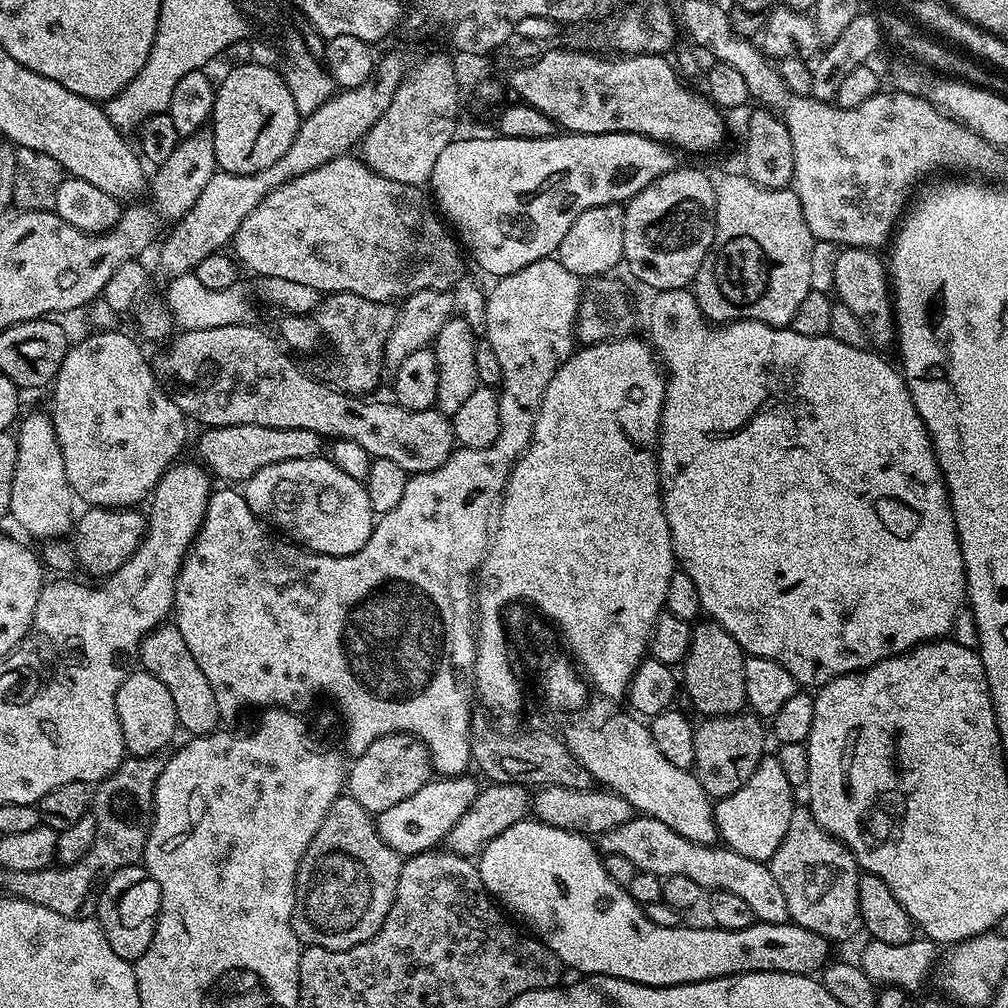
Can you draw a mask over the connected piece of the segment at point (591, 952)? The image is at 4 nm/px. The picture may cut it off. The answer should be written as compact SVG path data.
M526 818L510 830L502 830L478 853L480 877L488 895L495 898L513 917L521 916L532 924L531 931L560 960L565 969L589 976L613 976L655 988L669 988L675 984L693 984L723 976L737 976L743 972L781 972L816 976L829 963L830 942L794 923L746 926L746 930L726 930L715 926L688 928L658 926L650 922L645 909L630 898L627 887L606 874L601 853L589 837L579 832L558 830L558 826Z

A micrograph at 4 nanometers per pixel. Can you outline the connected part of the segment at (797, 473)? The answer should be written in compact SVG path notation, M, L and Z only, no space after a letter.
M675 288L665 292L656 292L653 295L652 305L648 308L648 332L650 343L658 353L658 359L666 373L664 386L664 413L660 415L660 439L658 441L658 471L660 473L660 495L664 498L664 513L666 522L672 531L672 551L676 553L677 565L690 578L694 578L694 586L698 586L698 598L701 609L711 619L720 623L738 642L738 646L748 656L770 658L770 662L778 662L795 678L797 685L807 686L815 690L828 684L834 678L845 676L851 672L861 672L863 668L874 666L891 656L909 652L918 644L929 640L939 640L947 637L960 612L960 607L965 607L968 595L968 583L962 562L962 550L958 542L958 534L954 526L952 503L948 500L948 487L944 484L944 476L936 461L936 452L932 448L932 440L928 437L926 426L910 398L908 383L898 371L897 365L888 360L883 360L876 352L868 352L867 347L855 348L846 346L846 342L838 342L833 336L807 336L798 334L790 326L775 328L757 320L733 320L730 324L717 324L704 317L698 306L695 295L688 288Z

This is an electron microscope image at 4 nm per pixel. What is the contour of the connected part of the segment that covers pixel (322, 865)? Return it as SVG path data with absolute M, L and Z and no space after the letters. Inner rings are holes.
M341 794L332 801L330 810L318 826L318 834L310 842L296 871L296 905L292 911L292 929L301 945L326 950L350 950L378 934L398 890L402 857L376 833L373 813L368 812L354 798Z

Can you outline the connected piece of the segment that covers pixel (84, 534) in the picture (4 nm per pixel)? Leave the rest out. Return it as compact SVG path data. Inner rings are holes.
M91 506L79 513L74 524L74 535L70 543L79 567L85 568L92 576L107 578L127 562L138 550L140 538L146 531L146 516L136 508L94 508Z

